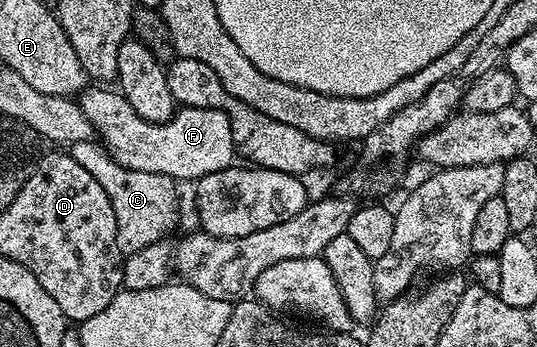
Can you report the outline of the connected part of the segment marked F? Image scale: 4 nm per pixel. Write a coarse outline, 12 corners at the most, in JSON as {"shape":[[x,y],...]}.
{"shape":[[118,90],[78,103],[124,167],[197,182],[233,167],[223,108],[146,122]]}

